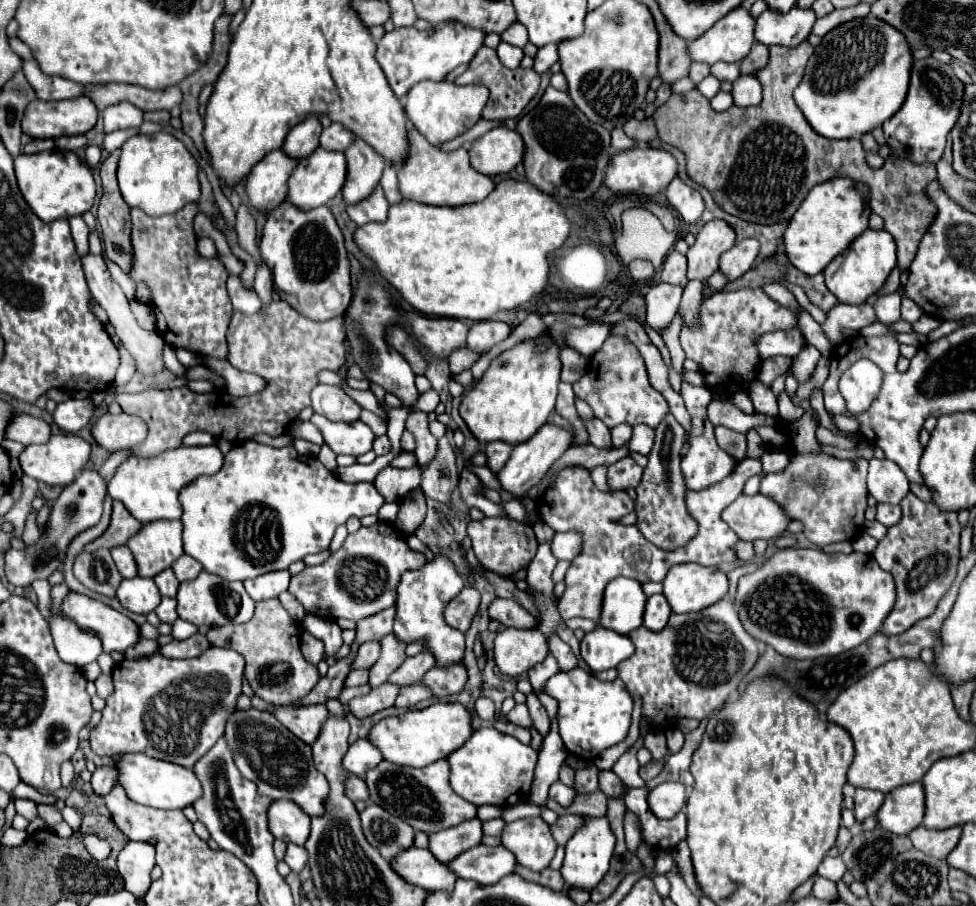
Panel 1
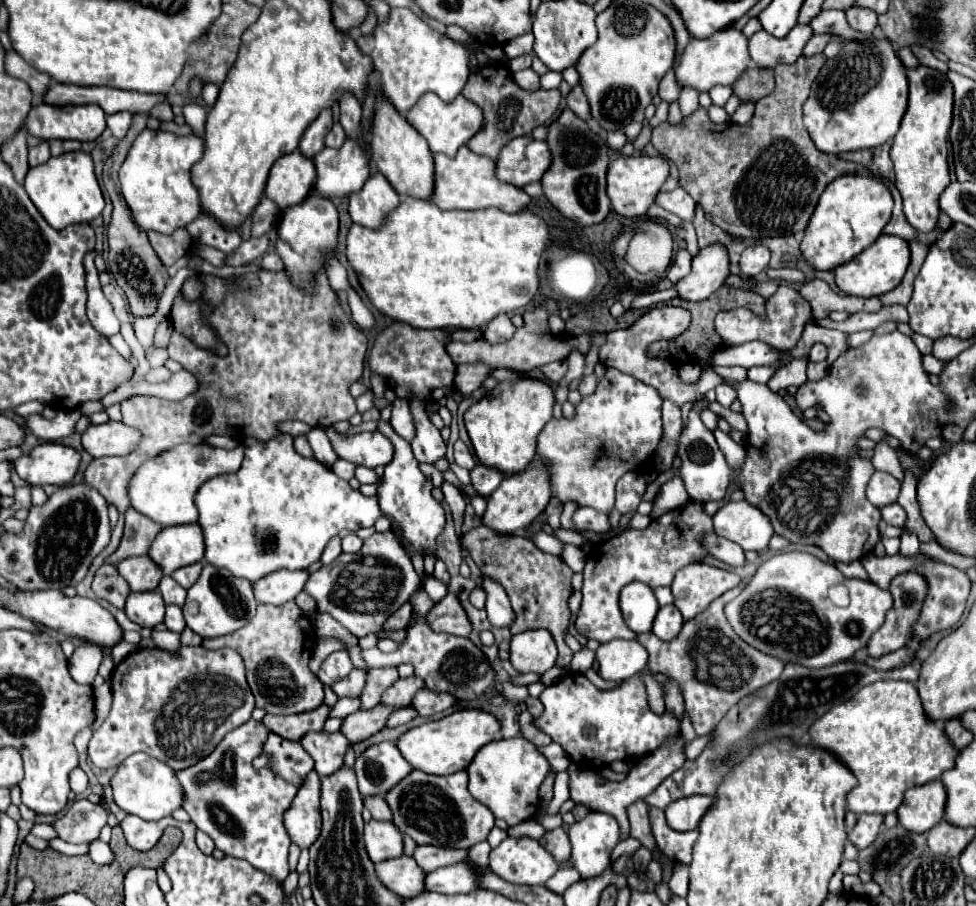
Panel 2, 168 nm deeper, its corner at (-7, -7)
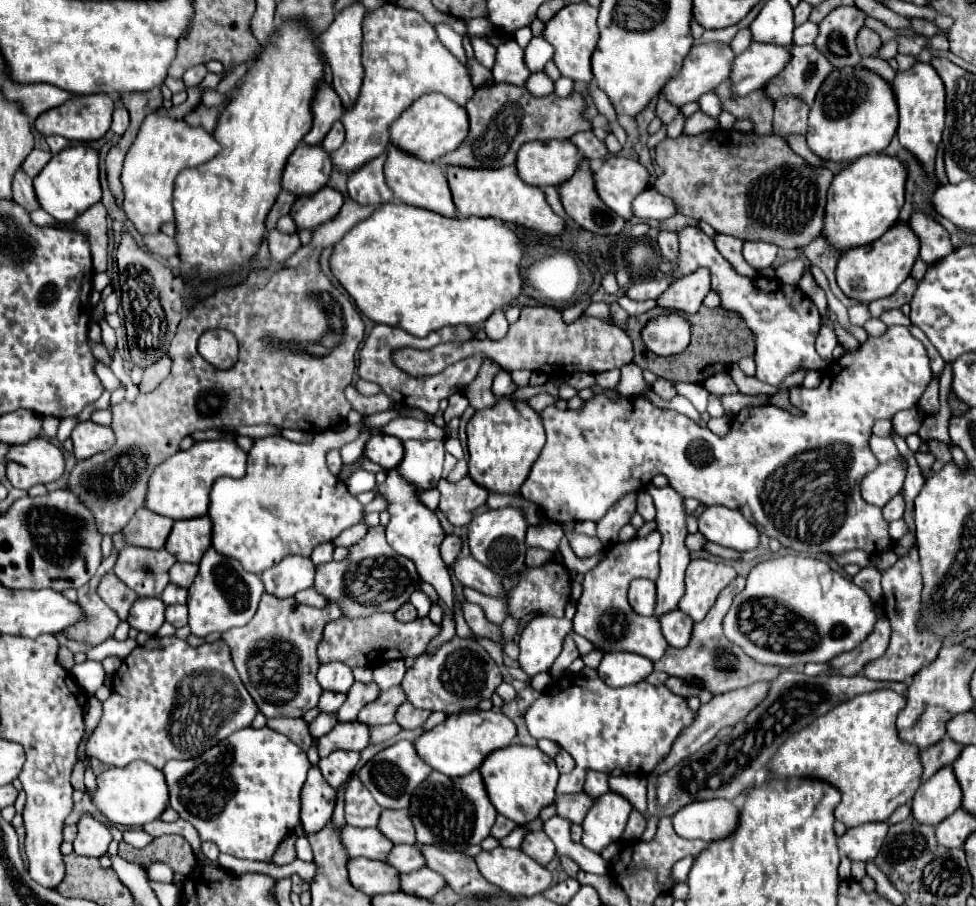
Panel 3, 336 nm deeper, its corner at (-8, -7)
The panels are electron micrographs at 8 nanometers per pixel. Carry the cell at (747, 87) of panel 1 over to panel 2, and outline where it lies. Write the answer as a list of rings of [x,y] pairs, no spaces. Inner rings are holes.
[[[753,103],[739,105],[739,109],[731,115],[731,121],[733,121],[733,123],[739,123],[739,125],[745,125],[747,121],[751,121],[751,117],[753,117],[753,109],[755,109]]]

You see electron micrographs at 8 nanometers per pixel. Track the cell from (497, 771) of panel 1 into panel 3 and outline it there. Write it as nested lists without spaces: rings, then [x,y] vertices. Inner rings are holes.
[[[508,745],[504,749],[496,749],[486,757],[486,761],[480,765],[478,771],[484,779],[486,793],[496,811],[518,825],[534,821],[540,809],[556,799],[554,789],[560,775],[556,761],[550,759],[546,753],[542,753],[538,747]]]

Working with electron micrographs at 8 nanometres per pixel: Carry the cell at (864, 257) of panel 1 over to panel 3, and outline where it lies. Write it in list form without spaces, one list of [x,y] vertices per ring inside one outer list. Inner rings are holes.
[[[896,223],[872,245],[864,245],[860,249],[850,249],[842,253],[836,267],[836,281],[844,291],[844,295],[862,303],[870,303],[892,295],[898,289],[898,285],[910,275],[916,257],[918,257],[918,237],[906,223]]]

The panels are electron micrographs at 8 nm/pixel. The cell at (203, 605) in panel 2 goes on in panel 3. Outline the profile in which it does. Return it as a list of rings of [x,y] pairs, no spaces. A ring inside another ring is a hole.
[[[208,549],[200,561],[200,571],[188,589],[188,625],[196,637],[244,627],[254,617],[262,593],[264,585],[258,575],[244,571],[236,559],[222,557]]]

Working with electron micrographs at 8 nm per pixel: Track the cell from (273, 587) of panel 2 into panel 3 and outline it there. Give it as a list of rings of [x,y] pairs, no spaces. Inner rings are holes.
[[[284,557],[280,565],[266,569],[262,573],[264,591],[276,595],[278,599],[292,597],[296,591],[308,589],[314,583],[316,565],[306,557]]]

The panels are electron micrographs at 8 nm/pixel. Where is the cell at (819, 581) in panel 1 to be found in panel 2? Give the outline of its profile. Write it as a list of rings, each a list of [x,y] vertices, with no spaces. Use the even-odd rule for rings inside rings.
[[[779,553],[769,561],[761,563],[755,575],[751,577],[749,585],[743,589],[743,593],[725,605],[725,617],[735,629],[735,633],[743,637],[743,641],[747,641],[751,647],[767,655],[779,657],[783,663],[791,661],[803,667],[817,669],[817,667],[835,665],[839,661],[847,661],[855,655],[855,651],[863,649],[869,643],[871,635],[883,625],[891,601],[893,597],[889,591],[879,589],[871,581],[843,579],[841,571],[833,563],[825,563],[813,557],[811,553]],[[837,583],[843,583],[849,589],[851,603],[847,607],[839,607],[831,603],[827,595],[829,587]]]

